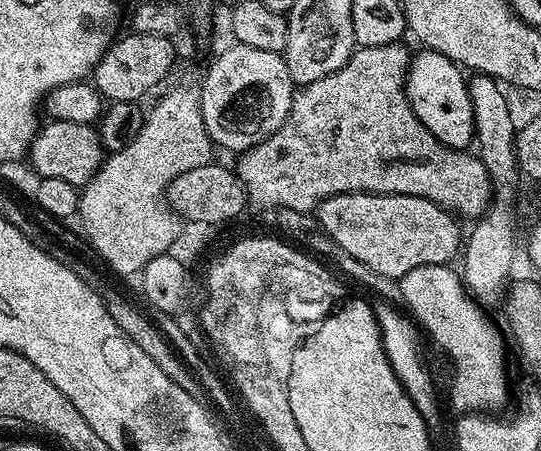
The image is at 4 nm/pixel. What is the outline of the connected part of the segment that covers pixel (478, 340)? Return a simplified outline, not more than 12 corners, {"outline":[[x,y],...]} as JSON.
{"outline":[[448,265],[399,278],[407,312],[452,356],[452,405],[508,401],[504,337]]}

